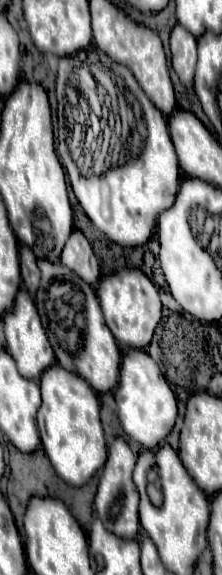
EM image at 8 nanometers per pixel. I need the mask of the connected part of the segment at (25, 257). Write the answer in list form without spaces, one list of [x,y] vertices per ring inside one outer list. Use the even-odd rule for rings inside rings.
[[[26,244],[20,246],[20,262],[22,262],[22,280],[26,290],[34,296],[40,284],[40,270],[36,266],[36,256],[34,252],[30,252],[30,248],[26,248]]]

